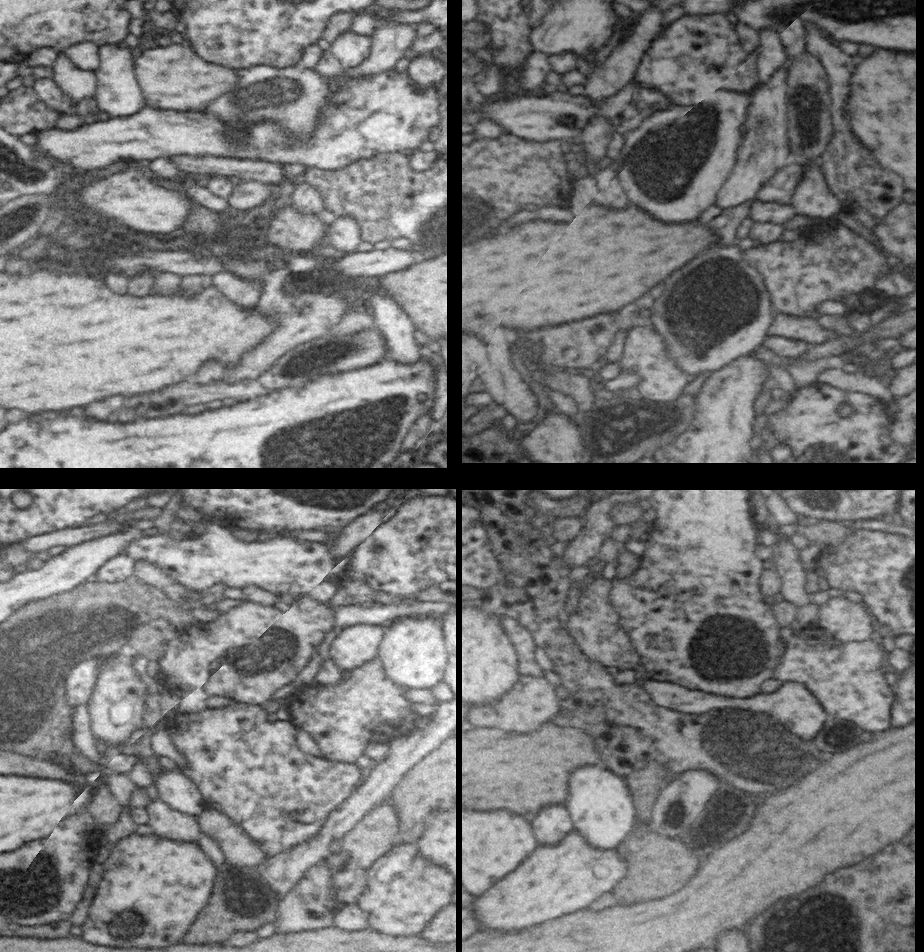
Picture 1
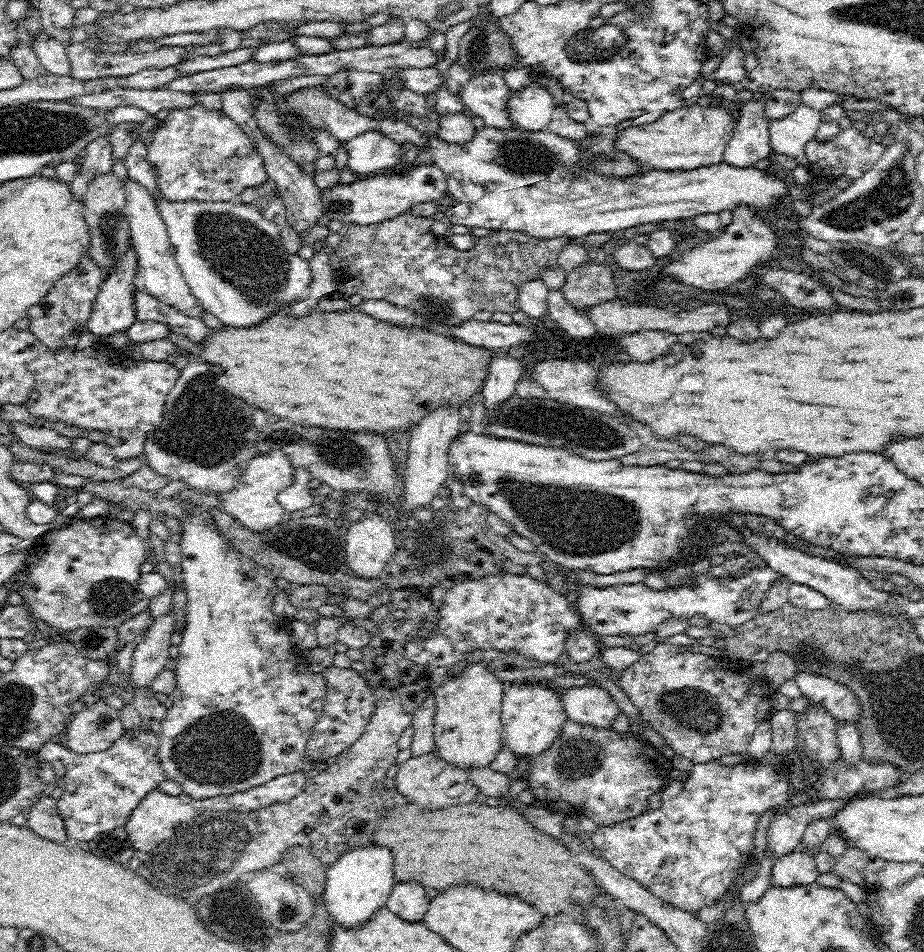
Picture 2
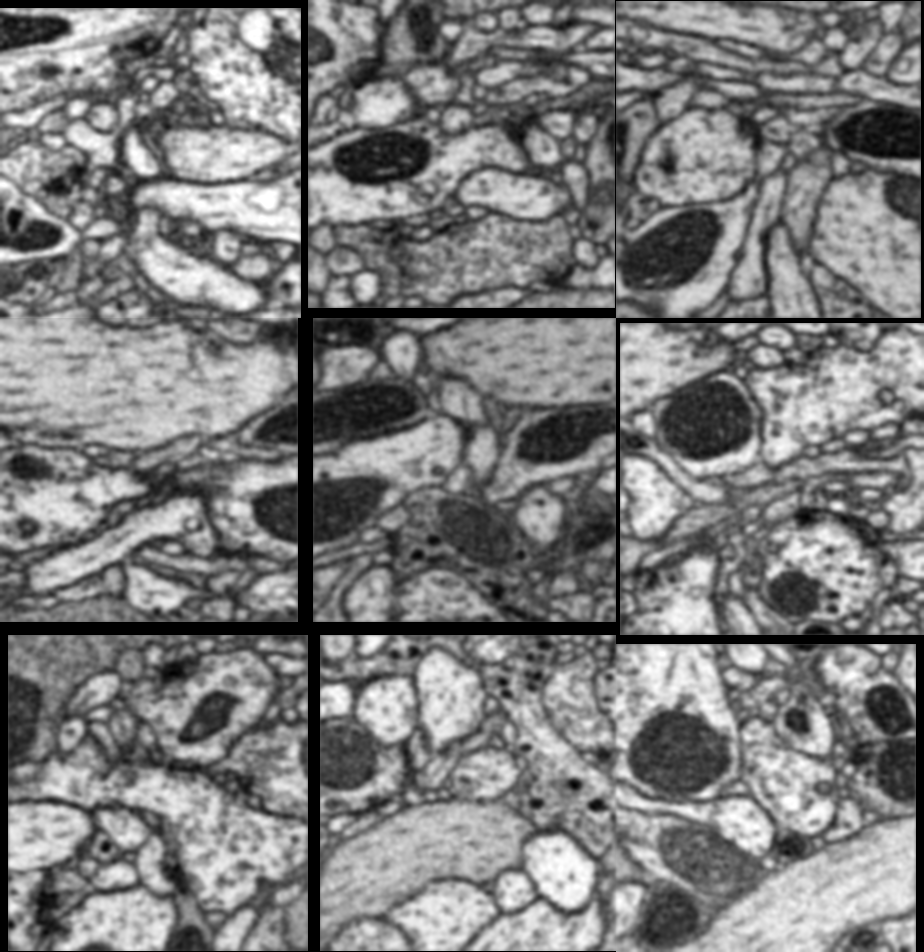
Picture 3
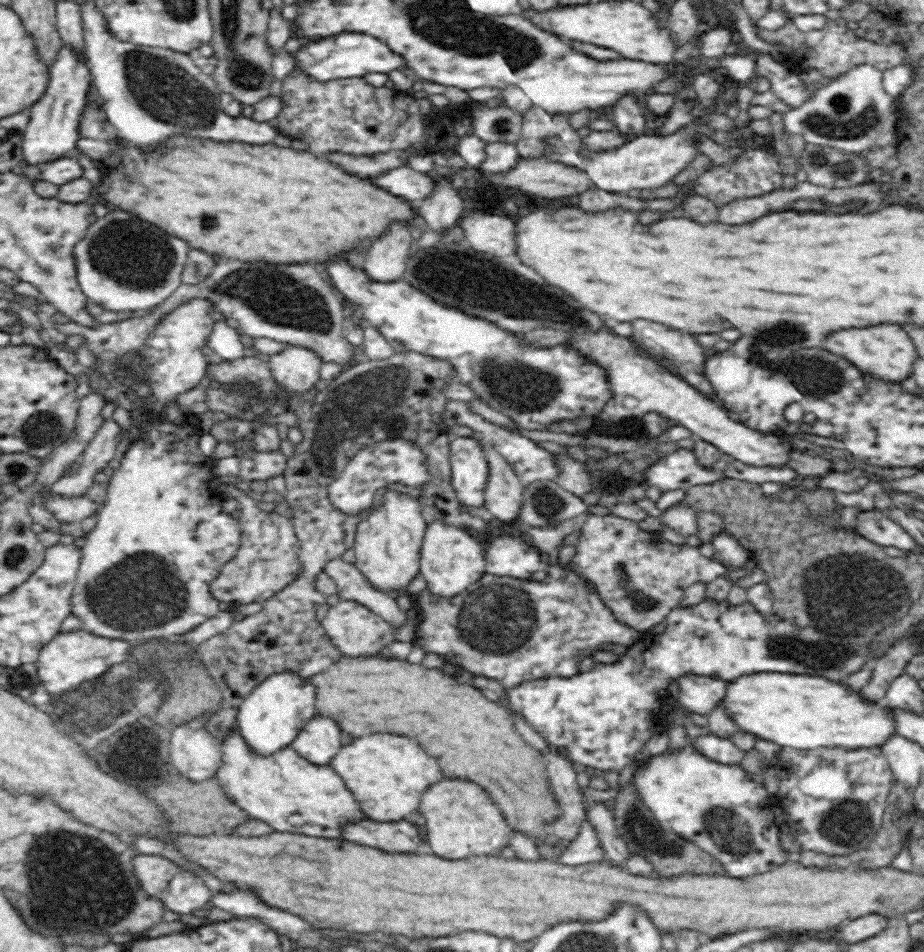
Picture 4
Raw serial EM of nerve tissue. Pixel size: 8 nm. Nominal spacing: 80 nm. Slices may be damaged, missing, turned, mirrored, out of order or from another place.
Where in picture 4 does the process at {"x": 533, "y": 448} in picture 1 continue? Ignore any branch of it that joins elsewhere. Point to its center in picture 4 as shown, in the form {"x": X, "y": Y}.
{"x": 297, "y": 370}

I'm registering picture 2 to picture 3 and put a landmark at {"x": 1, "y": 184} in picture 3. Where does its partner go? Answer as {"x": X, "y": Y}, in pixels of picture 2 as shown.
{"x": 882, "y": 168}

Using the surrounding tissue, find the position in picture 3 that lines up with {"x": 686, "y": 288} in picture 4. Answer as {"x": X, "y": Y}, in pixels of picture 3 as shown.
{"x": 144, "y": 407}

